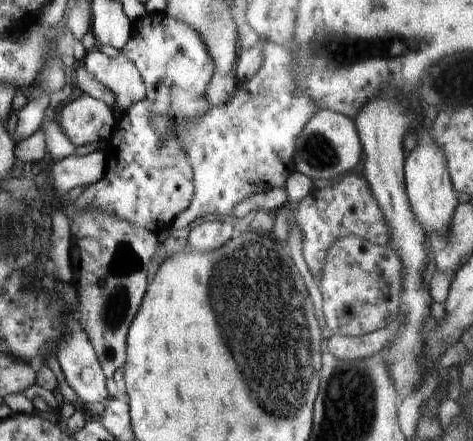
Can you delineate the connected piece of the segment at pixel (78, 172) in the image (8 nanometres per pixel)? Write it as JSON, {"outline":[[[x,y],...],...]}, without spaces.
{"outline":[[[100,151],[84,156],[70,155],[64,160],[54,162],[51,168],[54,183],[51,186],[55,195],[61,199],[76,186],[96,184],[103,177],[106,162],[105,153]]]}

